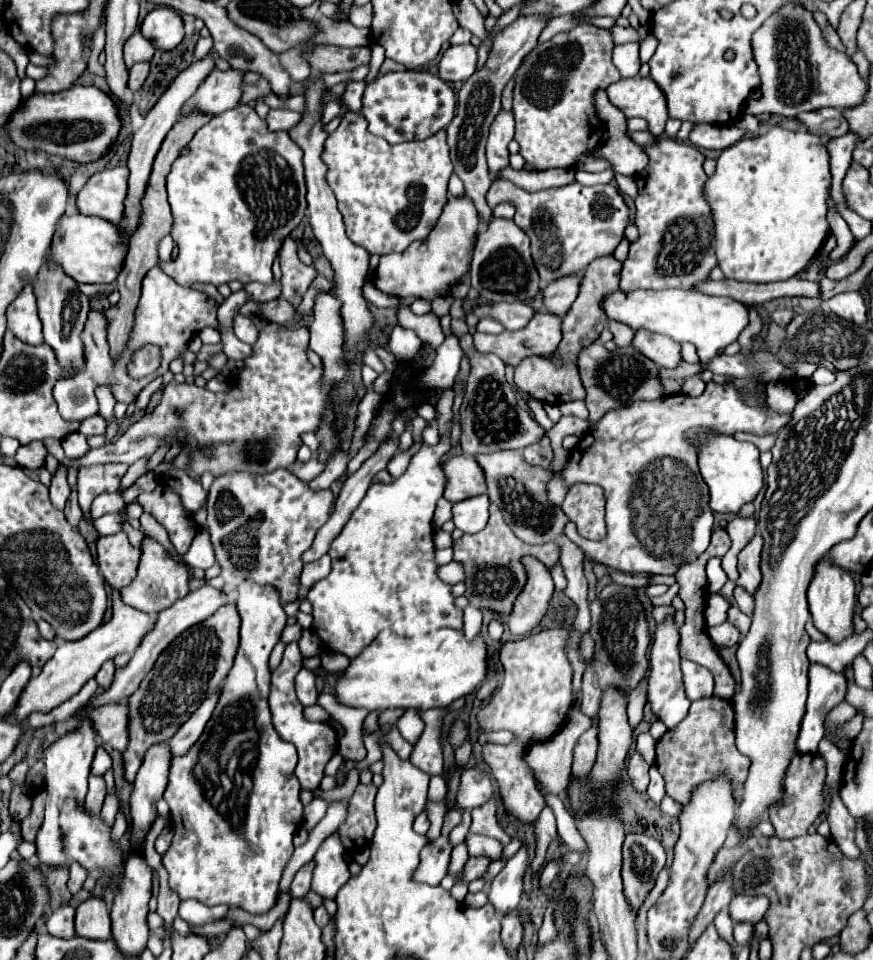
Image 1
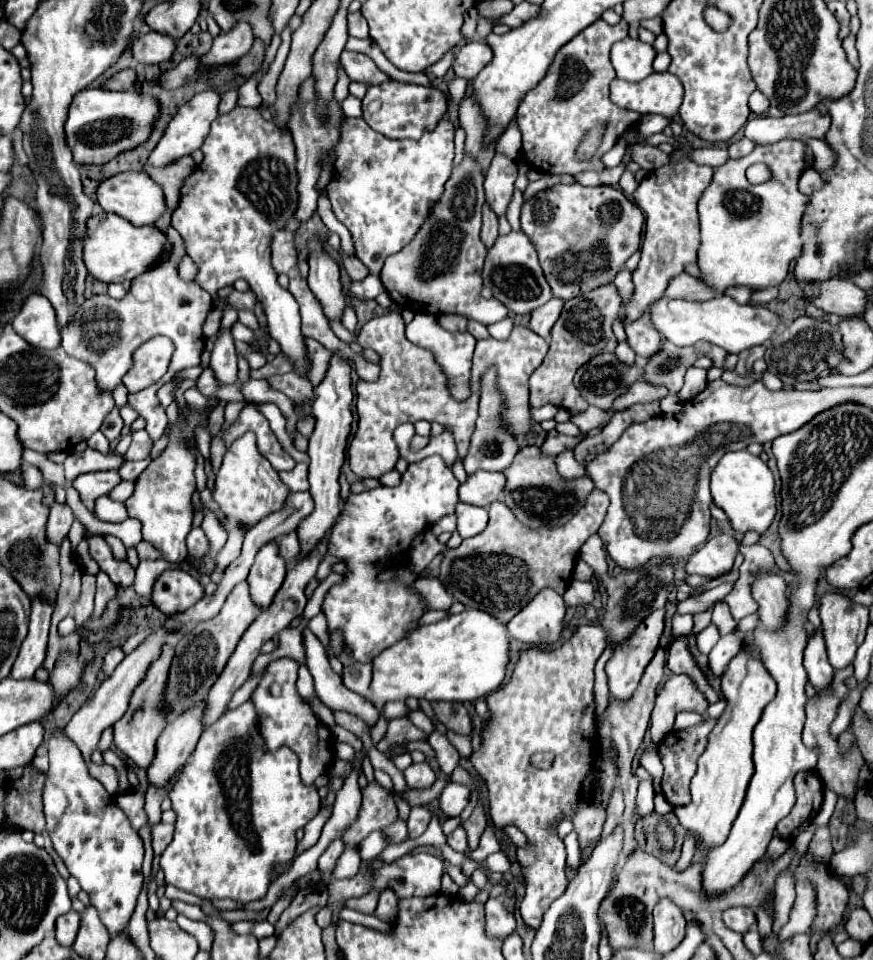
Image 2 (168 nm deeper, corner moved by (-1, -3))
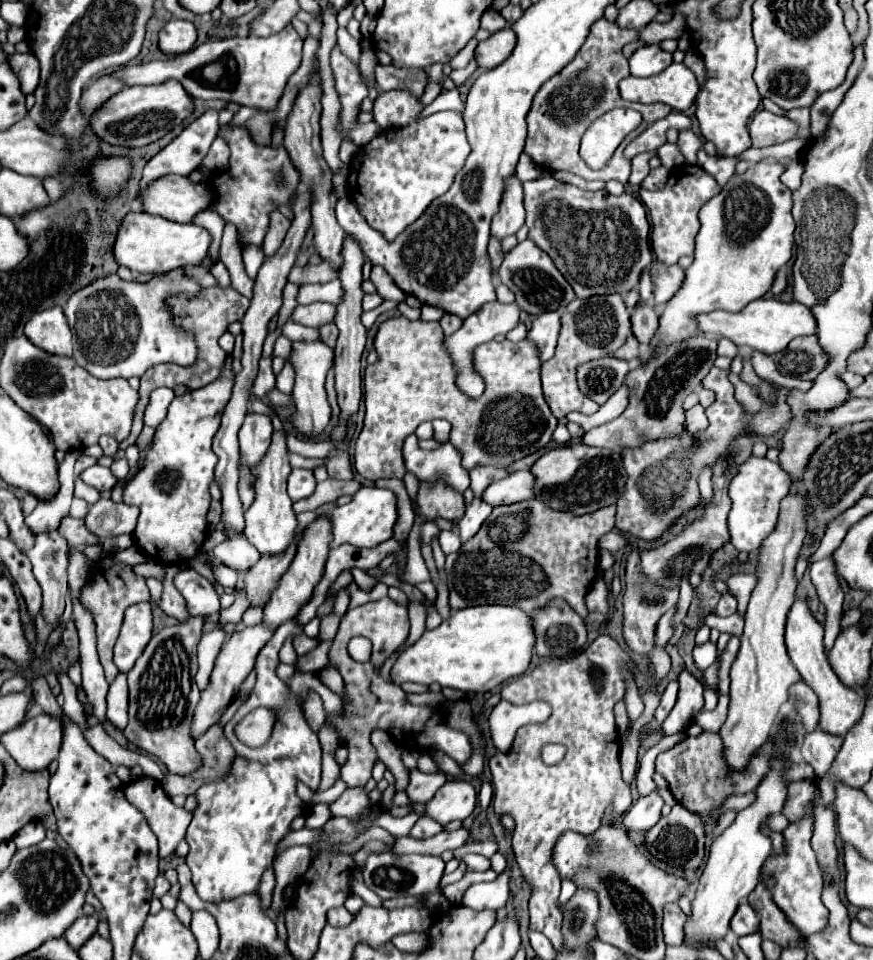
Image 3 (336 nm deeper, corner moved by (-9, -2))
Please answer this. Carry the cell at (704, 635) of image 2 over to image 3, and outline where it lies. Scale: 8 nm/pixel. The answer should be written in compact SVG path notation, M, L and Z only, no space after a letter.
M704 643L704 645L698 645L698 647L694 647L694 663L698 665L698 669L706 669L706 667L710 667L712 663L714 663L714 659L716 659L716 645L714 643Z

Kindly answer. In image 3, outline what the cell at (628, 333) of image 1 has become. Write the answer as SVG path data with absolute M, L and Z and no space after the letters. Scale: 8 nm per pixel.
M680 165L672 169L668 185L660 191L640 189L640 199L648 207L652 217L652 249L658 261L674 265L680 257L694 253L694 237L700 229L698 211L706 201L718 195L718 191L720 187L716 179L698 165Z

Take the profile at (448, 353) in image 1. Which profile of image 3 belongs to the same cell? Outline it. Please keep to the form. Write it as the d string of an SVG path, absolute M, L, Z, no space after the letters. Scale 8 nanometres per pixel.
M492 301L492 303L482 305L482 307L480 307L478 311L474 311L470 317L466 317L464 323L462 323L462 327L460 327L454 335L450 335L450 337L444 339L444 345L446 345L446 349L450 351L450 357L454 359L454 365L456 365L456 371L458 371L458 377L456 377L458 387L460 387L466 395L478 397L480 391L484 391L484 381L482 381L482 377L480 377L480 375L474 371L474 367L472 367L472 351L474 351L474 347L478 347L478 345L482 345L482 343L486 343L486 341L492 341L496 335L502 335L502 333L506 335L506 333L512 331L518 323L520 323L520 307L518 307L516 303L504 305L504 303L500 303L500 301Z

